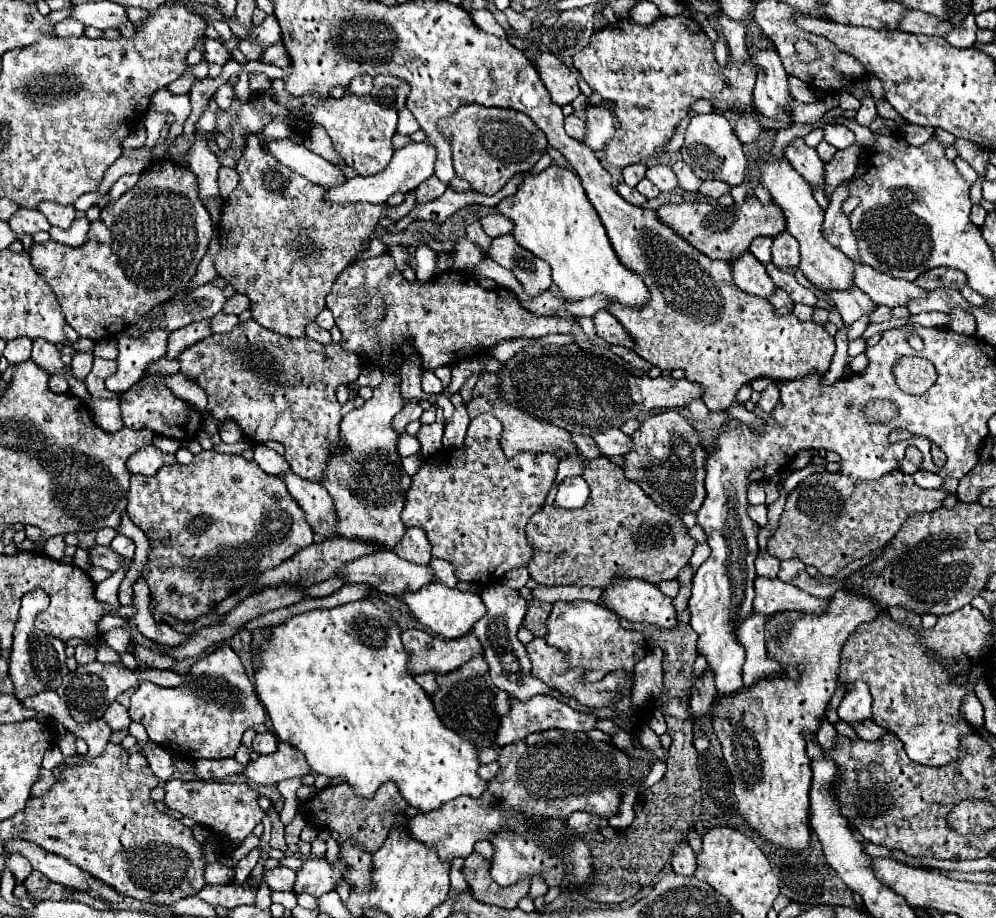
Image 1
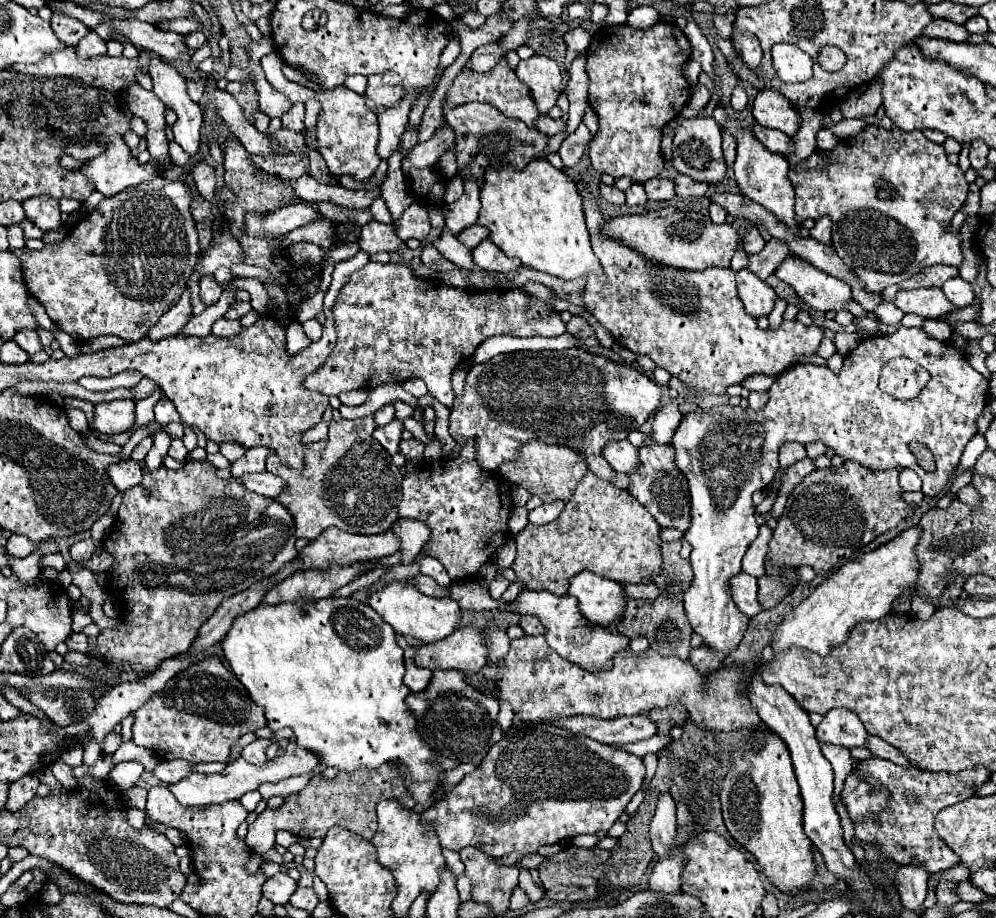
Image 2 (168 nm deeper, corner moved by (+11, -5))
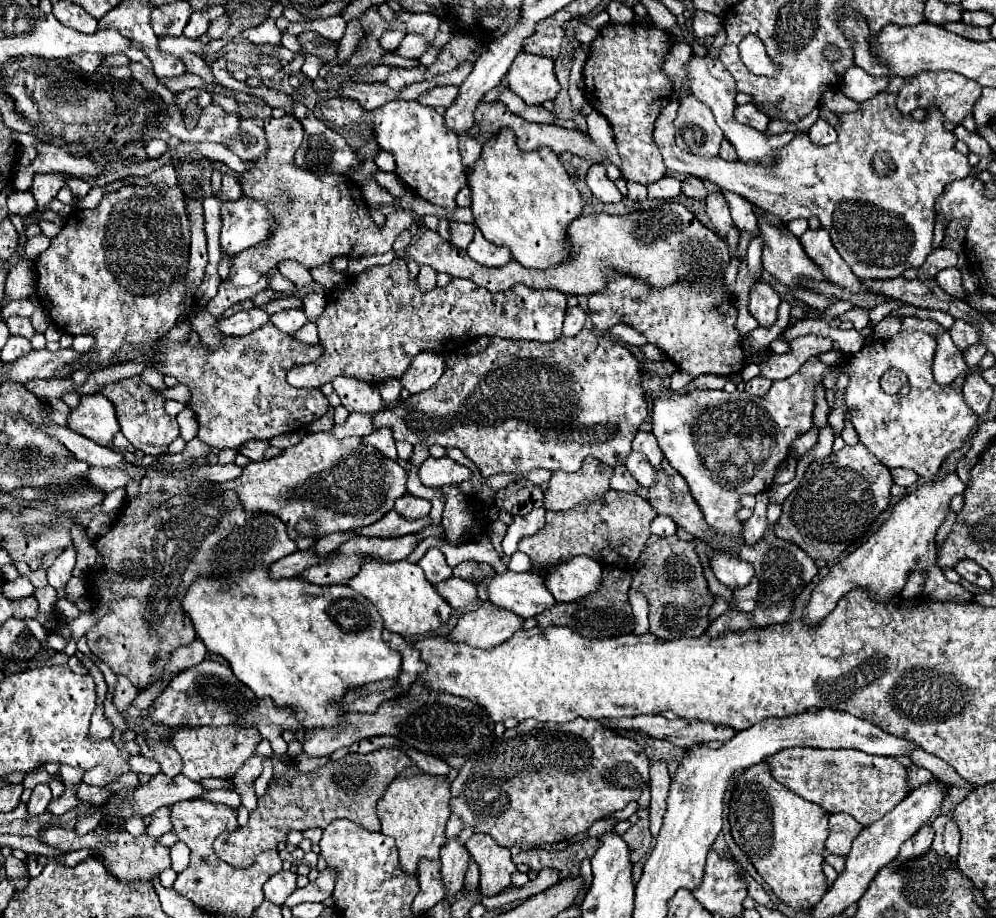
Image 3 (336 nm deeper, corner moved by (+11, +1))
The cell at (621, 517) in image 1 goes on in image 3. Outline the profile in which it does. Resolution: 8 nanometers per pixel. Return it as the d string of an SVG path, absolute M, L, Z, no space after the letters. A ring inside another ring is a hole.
M610 489L606 495L588 505L576 505L570 511L546 511L546 525L538 533L520 541L520 551L532 559L532 571L542 573L544 567L560 559L586 555L606 565L634 563L650 537L650 523L656 511L640 495Z

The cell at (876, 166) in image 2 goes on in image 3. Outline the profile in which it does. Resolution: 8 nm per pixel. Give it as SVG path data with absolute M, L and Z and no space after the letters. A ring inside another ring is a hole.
M884 91L876 97L860 103L860 109L854 113L838 115L838 141L826 147L812 145L807 133L794 137L784 145L772 165L764 163L742 163L742 161L724 161L720 155L702 157L682 151L674 143L674 117L678 111L678 99L672 99L662 107L654 123L654 141L664 157L666 169L670 173L694 175L698 179L708 179L720 189L740 193L762 211L768 211L780 217L784 223L804 217L818 217L820 227L826 229L832 237L836 251L850 265L852 273L860 279L894 279L910 267L920 267L928 253L934 249L934 203L944 187L956 179L964 179L974 173L974 167L968 163L968 157L954 149L954 133L944 129L944 115L938 107L926 107L926 119L916 121L912 115L898 113L896 107L898 91Z

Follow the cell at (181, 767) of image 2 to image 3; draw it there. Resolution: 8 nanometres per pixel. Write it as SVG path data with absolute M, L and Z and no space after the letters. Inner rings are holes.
M138 755L138 757L128 757L128 763L130 763L130 769L134 771L134 773L138 773L138 775L142 775L142 773L150 773L150 775L156 775L158 771L160 771L160 767L158 767L158 763L154 761L154 759L148 759L148 757L144 757L144 755Z

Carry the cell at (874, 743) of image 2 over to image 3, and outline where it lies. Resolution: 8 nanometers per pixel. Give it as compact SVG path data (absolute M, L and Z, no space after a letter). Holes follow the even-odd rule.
M916 749L914 753L910 753L908 755L916 765L920 765L920 767L924 767L924 769L928 769L930 773L934 773L936 777L940 777L942 781L946 781L948 785L954 785L954 787L968 787L968 789L972 789L972 785L970 783L966 783L946 761L942 761L942 759L938 759L938 757L934 757L934 755L930 755L930 753L926 753L926 751L922 751L922 749Z

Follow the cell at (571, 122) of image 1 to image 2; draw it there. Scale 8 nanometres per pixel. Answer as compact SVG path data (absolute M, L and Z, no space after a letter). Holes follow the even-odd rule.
M540 115L540 119L536 121L536 129L548 137L566 131L566 123L562 119L552 119L548 115Z

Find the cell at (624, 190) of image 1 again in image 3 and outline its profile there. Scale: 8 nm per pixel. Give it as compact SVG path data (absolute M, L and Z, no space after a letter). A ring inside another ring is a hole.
M592 165L588 169L588 175L586 175L586 183L592 191L592 195L602 201L602 203L618 203L622 201L622 193L618 191L618 187L614 185L614 181L610 181L606 177L606 169L604 165Z

